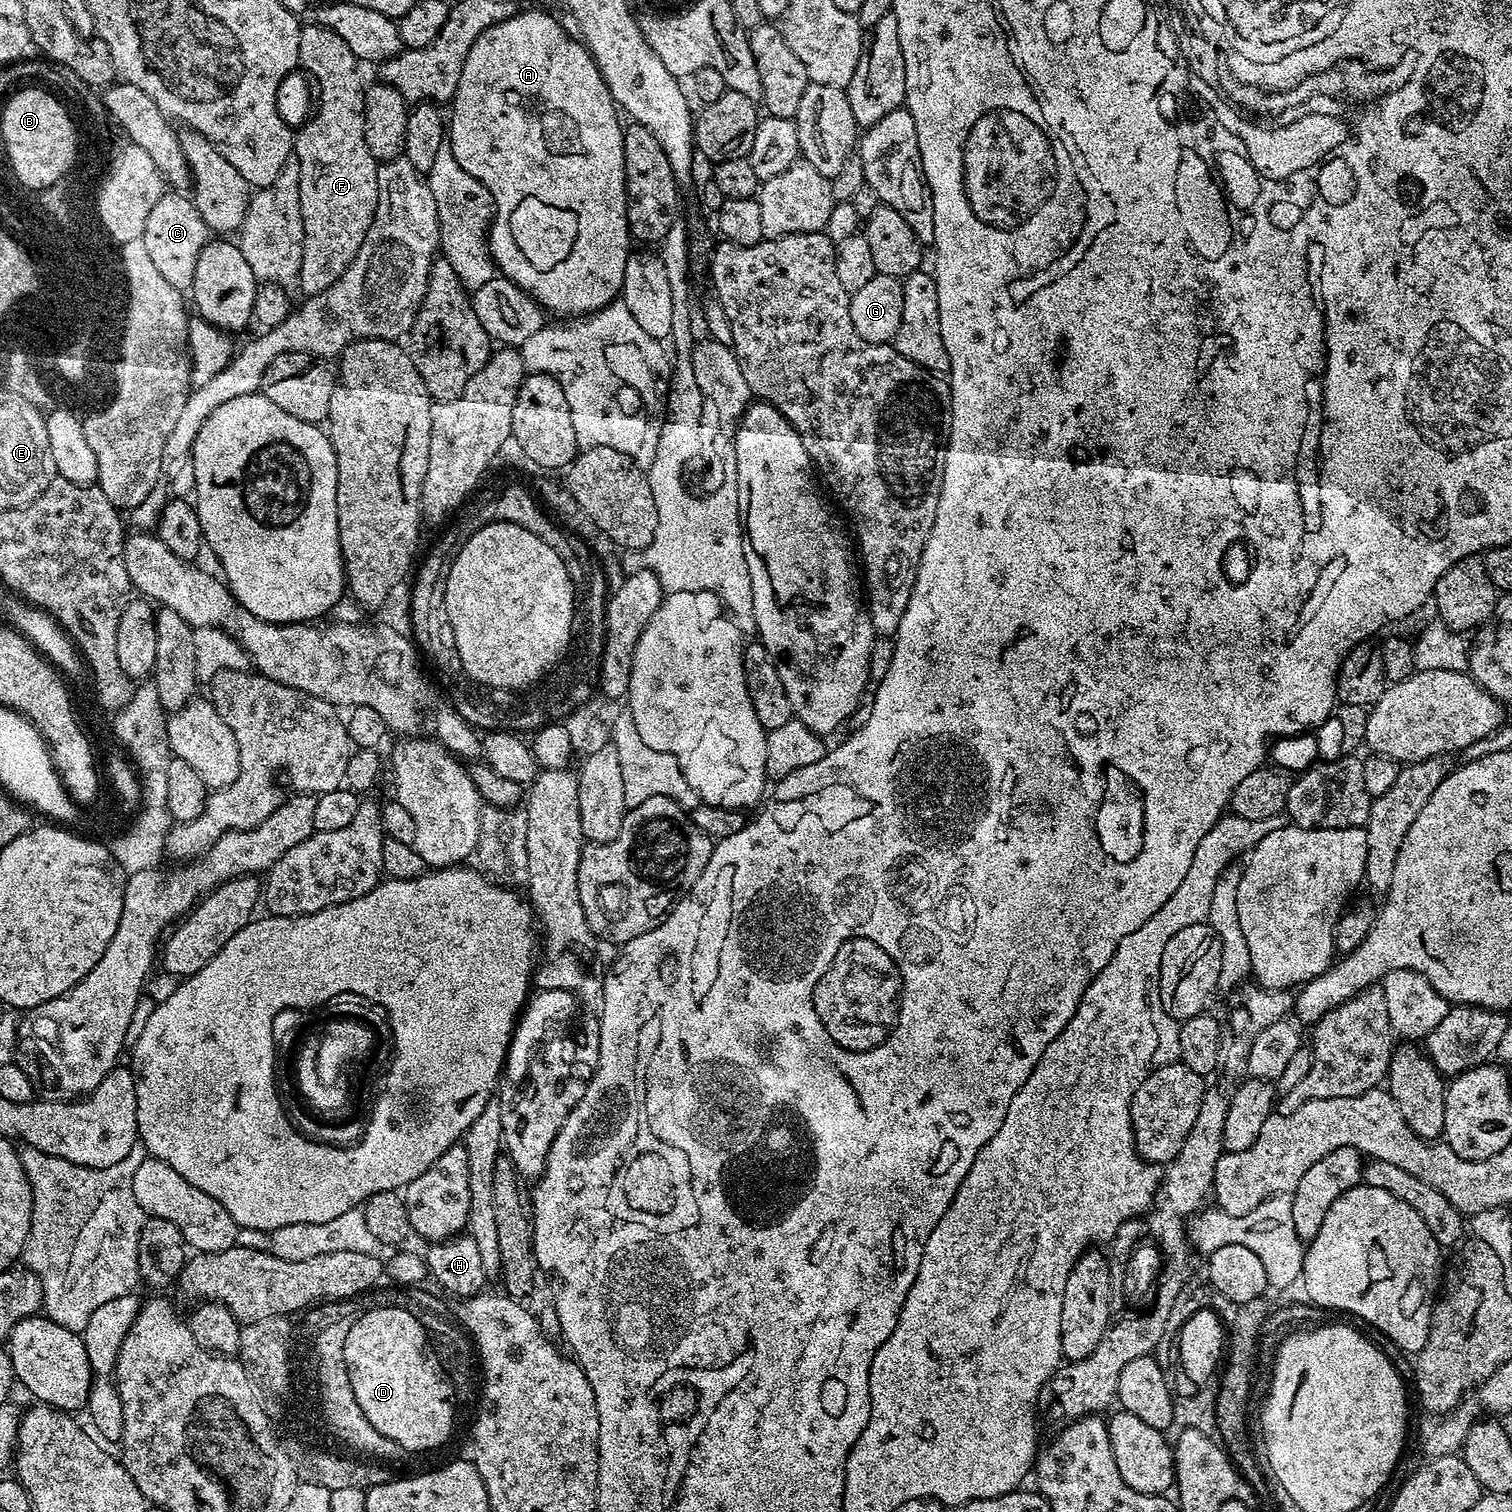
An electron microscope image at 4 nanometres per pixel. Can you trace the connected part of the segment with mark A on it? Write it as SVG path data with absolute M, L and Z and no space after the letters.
M520 10L515 16L487 28L474 42L474 46L470 46L470 54L466 54L462 78L456 87L456 95L450 101L452 116L450 112L446 124L446 144L451 148L454 158L458 158L458 166L462 166L462 170L468 174L474 174L474 178L478 178L478 182L490 190L494 211L486 239L488 253L499 275L505 280L513 280L524 292L529 292L540 303L540 307L549 313L587 314L606 307L621 295L623 274L630 253L630 237L626 214L626 158L621 113L598 70L596 60L583 43L573 36L548 12Z

